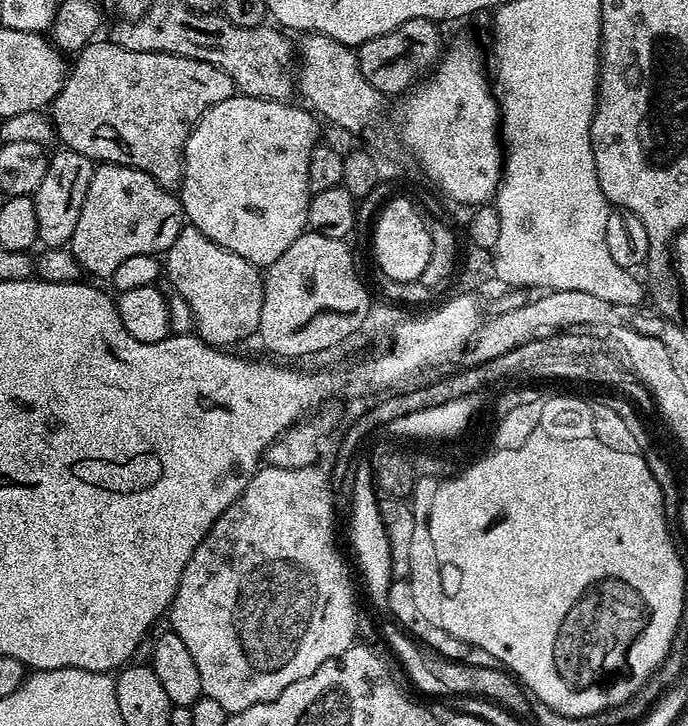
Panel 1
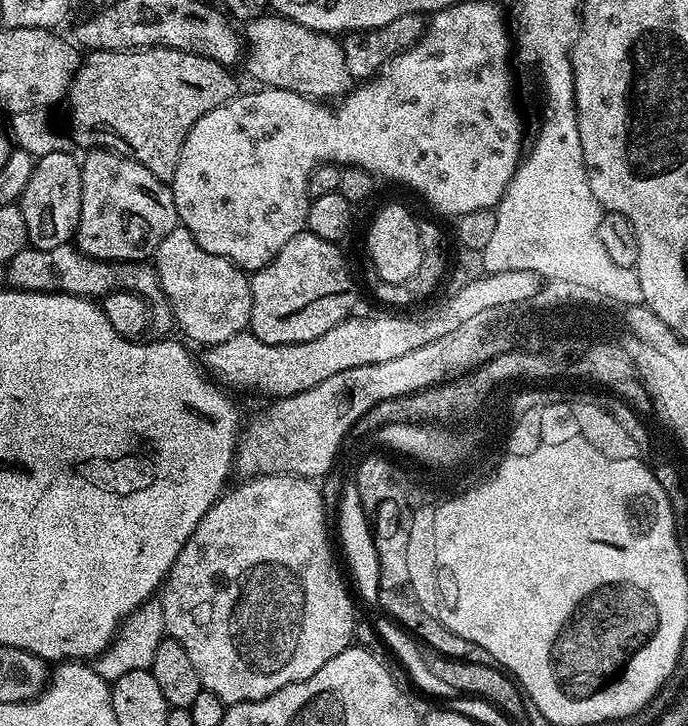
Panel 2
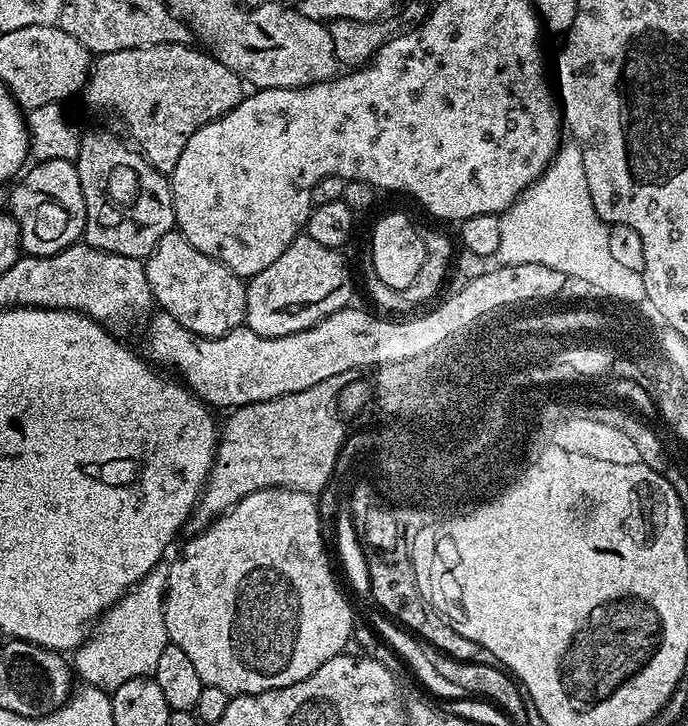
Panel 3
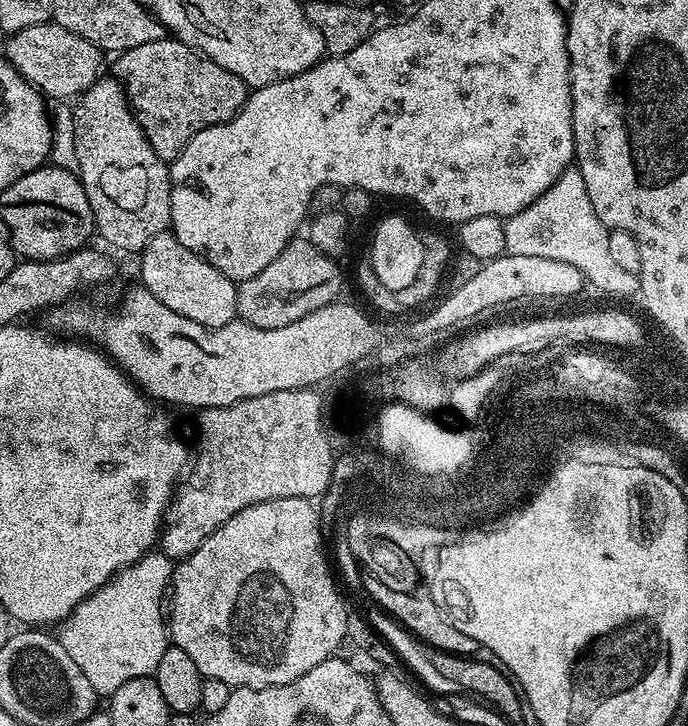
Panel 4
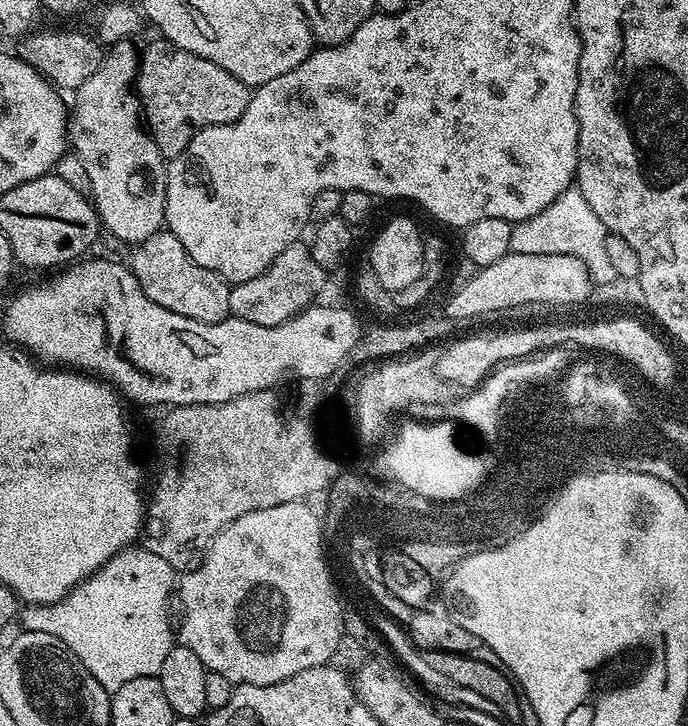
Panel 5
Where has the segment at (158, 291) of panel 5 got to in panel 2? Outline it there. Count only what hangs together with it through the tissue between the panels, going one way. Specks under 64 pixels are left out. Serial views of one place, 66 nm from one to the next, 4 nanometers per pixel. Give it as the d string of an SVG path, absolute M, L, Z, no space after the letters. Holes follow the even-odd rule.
M177 226L166 234L154 257L158 282L176 315L176 328L189 336L193 345L221 344L245 331L252 313L252 281L249 273L194 242L194 233Z

